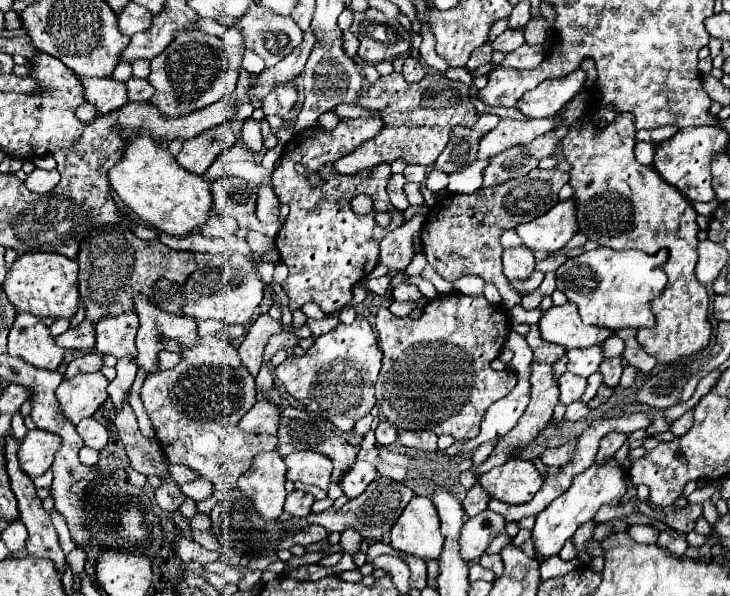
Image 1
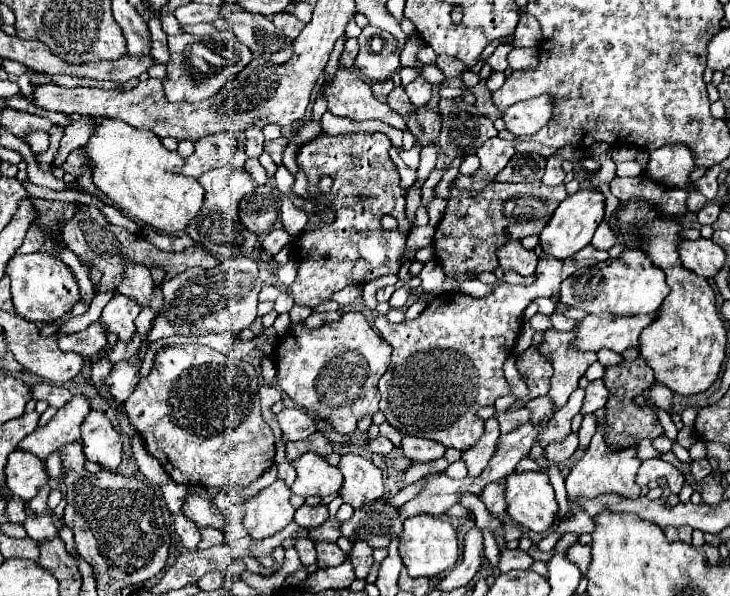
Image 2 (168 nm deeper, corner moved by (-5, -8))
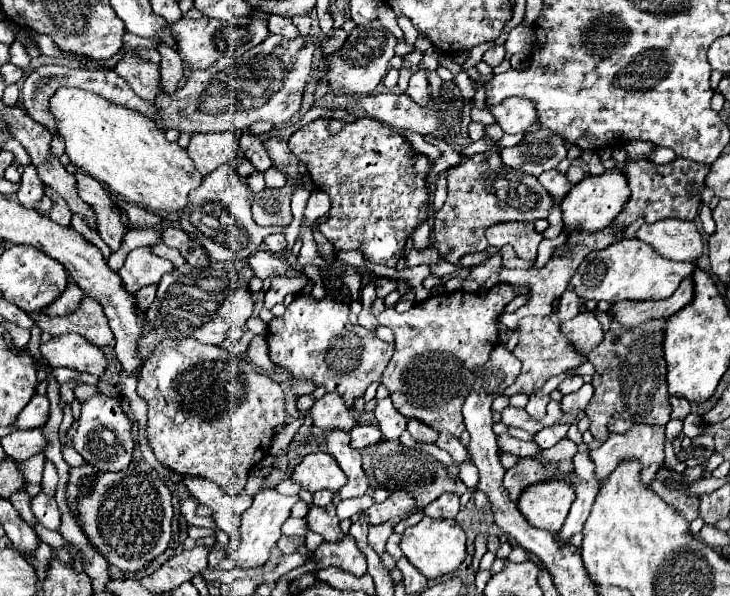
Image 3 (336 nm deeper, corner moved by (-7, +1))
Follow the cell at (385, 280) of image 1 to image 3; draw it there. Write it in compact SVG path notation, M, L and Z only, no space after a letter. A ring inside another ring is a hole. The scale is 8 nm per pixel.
M376 278L374 280L374 284L376 284L376 294L378 294L378 298L386 298L392 290L396 290L396 280L394 278Z

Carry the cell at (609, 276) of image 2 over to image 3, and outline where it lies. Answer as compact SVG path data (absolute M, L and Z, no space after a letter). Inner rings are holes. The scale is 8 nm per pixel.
M638 238L620 240L604 250L592 252L584 258L578 272L574 274L570 286L574 292L584 300L606 300L606 302L620 302L620 300L662 300L670 296L682 278L692 276L696 262L674 262L660 256L650 244Z

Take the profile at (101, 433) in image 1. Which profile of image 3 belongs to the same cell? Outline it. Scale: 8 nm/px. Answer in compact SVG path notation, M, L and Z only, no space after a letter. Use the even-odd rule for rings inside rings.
M96 394L82 402L82 414L78 422L78 430L70 438L72 448L92 466L96 466L100 472L120 472L128 468L134 454L134 440L132 440L132 428L134 424L124 414L120 400Z

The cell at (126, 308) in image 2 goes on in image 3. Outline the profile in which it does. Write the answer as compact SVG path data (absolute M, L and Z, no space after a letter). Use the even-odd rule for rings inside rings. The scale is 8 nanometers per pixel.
M144 246L144 248L134 248L126 256L126 262L118 272L122 272L126 288L130 288L130 292L136 292L146 284L158 284L158 280L172 270L174 266L168 260L158 258L156 254L152 254L150 246Z

